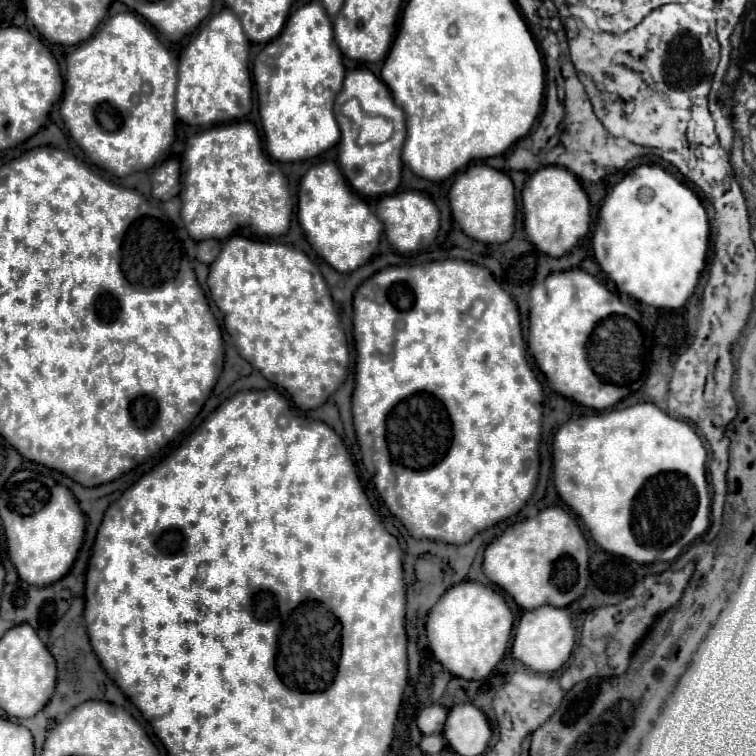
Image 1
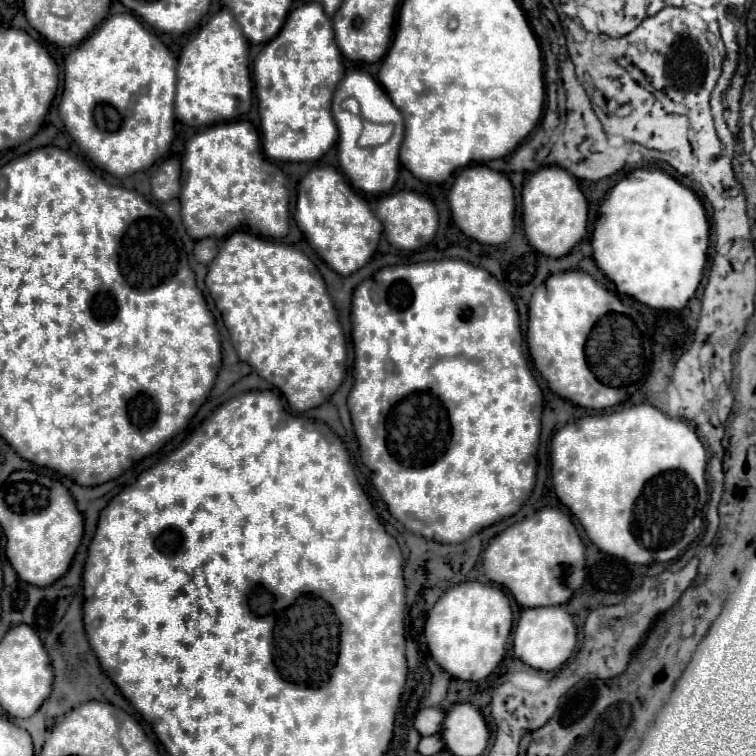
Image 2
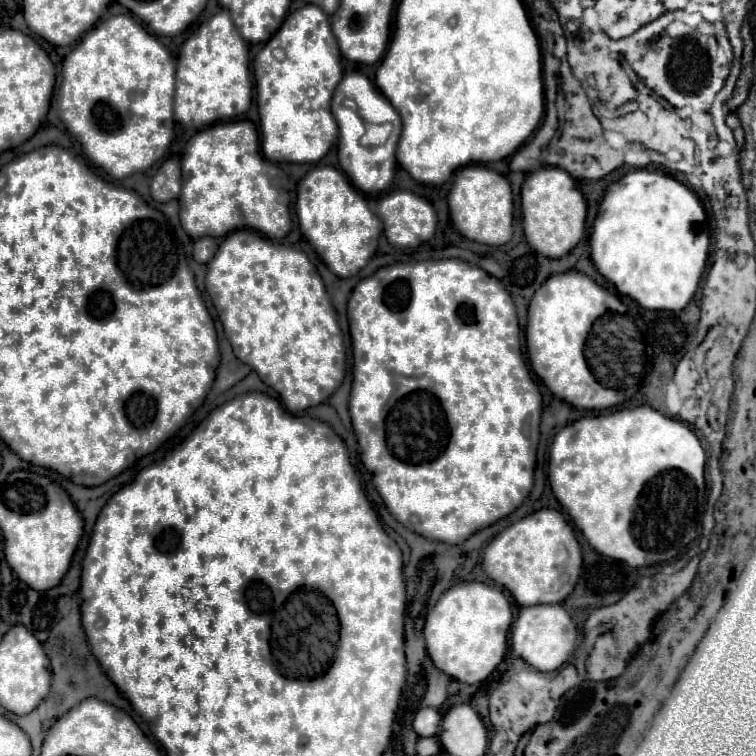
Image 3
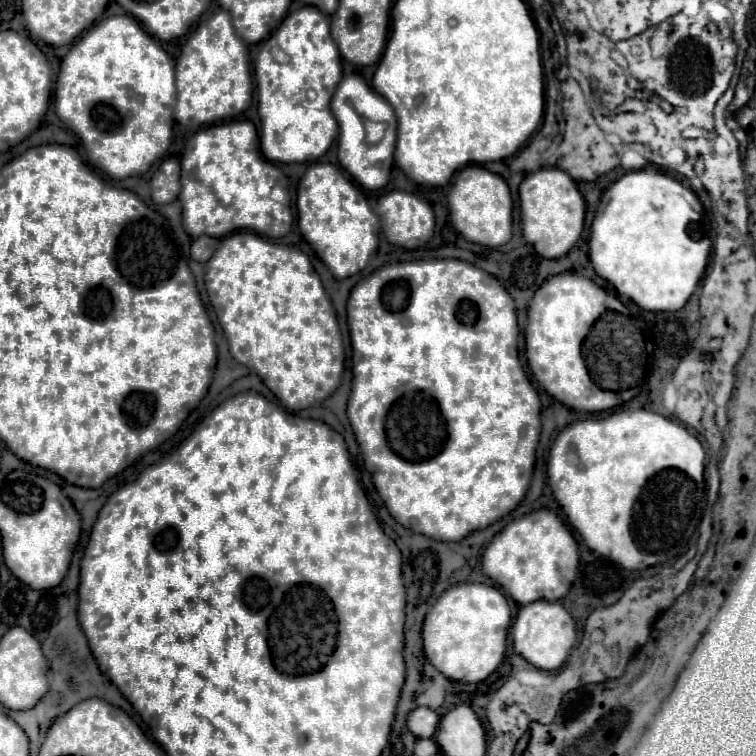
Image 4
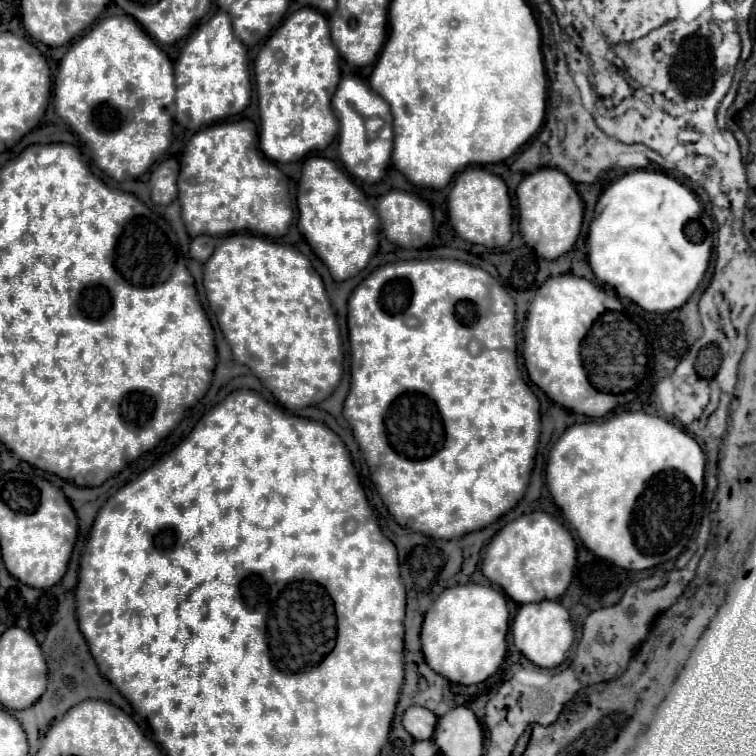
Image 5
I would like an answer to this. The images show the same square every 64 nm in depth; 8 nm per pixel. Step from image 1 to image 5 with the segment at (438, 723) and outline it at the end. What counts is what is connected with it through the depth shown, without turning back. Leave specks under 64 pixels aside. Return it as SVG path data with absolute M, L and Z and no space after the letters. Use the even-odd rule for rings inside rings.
M412 706L404 712L404 730L414 738L414 740L430 740L436 728L436 714L432 714L428 708Z

